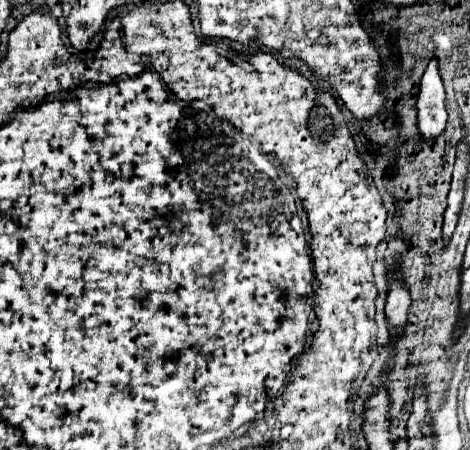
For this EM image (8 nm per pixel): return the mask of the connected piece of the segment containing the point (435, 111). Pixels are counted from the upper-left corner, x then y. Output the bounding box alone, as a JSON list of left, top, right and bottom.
[418,57,448,139]

